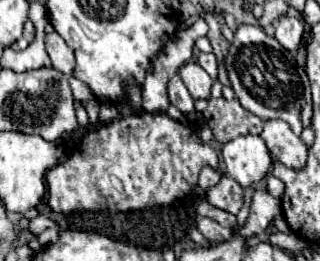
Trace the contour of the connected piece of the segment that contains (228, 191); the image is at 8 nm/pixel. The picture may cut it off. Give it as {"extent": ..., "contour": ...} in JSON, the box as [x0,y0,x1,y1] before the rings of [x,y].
{"extent":[206,175,244,215],"contour":[[[222,175],[222,179],[212,189],[208,189],[206,199],[214,207],[236,215],[244,203],[244,189],[236,181],[232,181],[232,177]]]}

